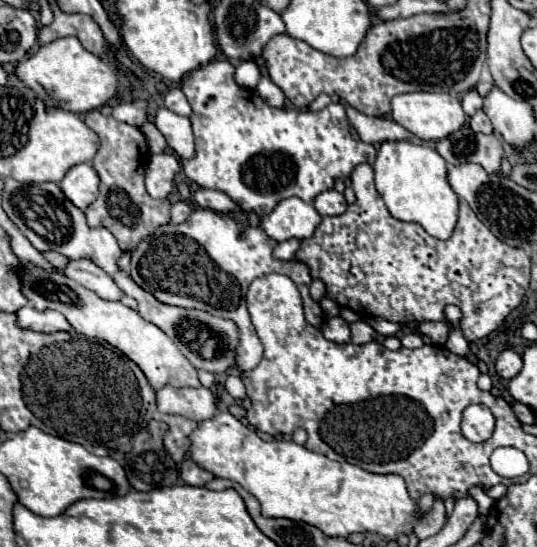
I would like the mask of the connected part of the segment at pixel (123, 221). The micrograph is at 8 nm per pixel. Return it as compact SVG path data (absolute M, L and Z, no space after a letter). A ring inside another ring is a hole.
M89 111L85 115L85 123L101 139L99 151L93 159L93 169L101 179L101 193L97 201L85 209L87 223L95 227L107 227L115 235L123 253L133 251L141 239L151 235L157 227L169 223L171 203L167 199L153 199L145 191L143 177L149 149L139 127L121 123L111 115L101 115L99 111Z

